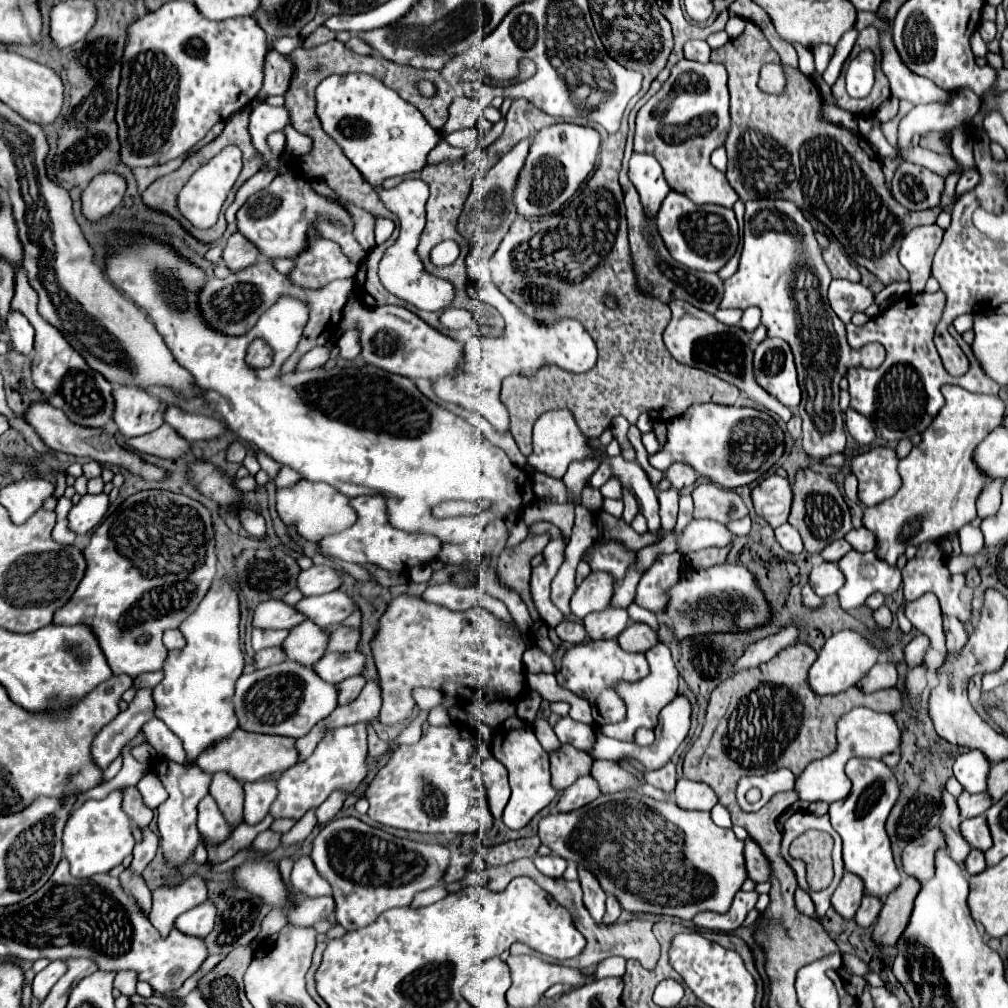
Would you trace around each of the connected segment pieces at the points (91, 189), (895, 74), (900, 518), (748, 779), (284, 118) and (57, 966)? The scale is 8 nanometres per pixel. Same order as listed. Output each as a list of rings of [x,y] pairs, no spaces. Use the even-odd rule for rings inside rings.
[[[100,173],[82,191],[82,215],[96,223],[110,215],[122,201],[126,181],[116,173]]]
[[[880,33],[882,39],[882,71],[890,79],[890,89],[892,97],[896,99],[906,99],[912,105],[920,103],[948,103],[950,93],[934,85],[932,81],[912,73],[900,59],[894,43],[892,43],[892,33]]]
[[[944,385],[942,395],[946,399],[944,407],[932,421],[932,425],[922,433],[922,441],[910,451],[908,457],[900,459],[898,463],[898,473],[902,477],[902,487],[886,501],[882,501],[876,507],[864,509],[862,523],[876,535],[876,555],[886,561],[888,565],[896,565],[898,557],[904,555],[908,545],[922,545],[924,541],[938,539],[940,535],[954,533],[962,525],[970,523],[976,517],[976,497],[982,491],[982,487],[988,483],[984,475],[978,471],[978,467],[972,461],[972,451],[976,445],[996,427],[1002,425],[1006,405],[1000,401],[996,395],[980,395],[980,393],[970,393],[964,387],[958,385]]]
[[[780,768],[776,771],[770,771],[770,773],[764,773],[764,775],[746,775],[746,777],[740,777],[738,785],[736,785],[736,799],[738,799],[738,805],[742,811],[758,811],[760,807],[764,807],[768,803],[768,799],[774,795],[774,793],[786,792],[794,789],[795,777],[793,773],[786,768]],[[752,787],[758,787],[762,791],[762,799],[758,803],[748,803],[744,799],[746,791],[752,789]]]
[[[262,103],[260,107],[254,107],[250,113],[250,135],[254,141],[254,147],[258,149],[258,153],[266,159],[266,167],[274,169],[278,163],[278,157],[268,153],[268,145],[266,145],[266,137],[274,131],[282,131],[284,125],[288,123],[288,111],[286,107],[270,107],[266,103]]]
[[[52,961],[46,969],[42,969],[40,973],[36,973],[34,981],[32,981],[32,993],[38,1001],[44,1001],[46,995],[50,993],[50,989],[56,985],[56,981],[66,973],[66,963],[64,961]]]

